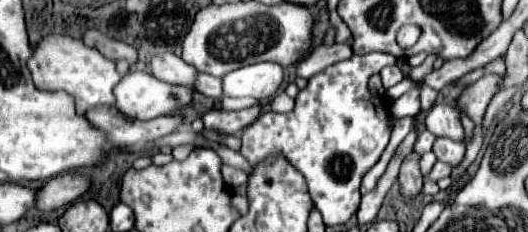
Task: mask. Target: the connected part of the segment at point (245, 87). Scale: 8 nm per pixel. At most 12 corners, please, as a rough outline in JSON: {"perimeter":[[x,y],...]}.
{"perimeter":[[266,61],[230,71],[224,97],[268,99],[282,67]]}

